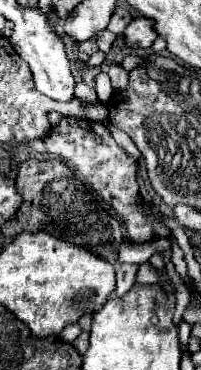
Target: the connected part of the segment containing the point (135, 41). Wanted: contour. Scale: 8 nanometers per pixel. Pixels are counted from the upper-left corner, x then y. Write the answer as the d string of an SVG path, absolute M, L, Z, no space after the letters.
M138 16L138 18L134 18L134 20L126 26L124 36L126 36L126 42L128 42L130 48L136 48L136 46L140 46L140 48L150 48L158 34L156 34L156 30L154 30L154 24L152 24L148 18Z

